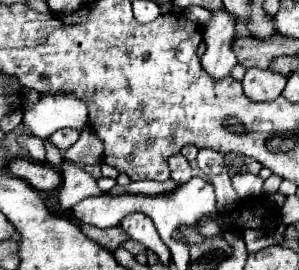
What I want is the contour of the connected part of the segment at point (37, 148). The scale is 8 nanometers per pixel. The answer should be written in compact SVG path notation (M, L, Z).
M20 136L18 142L20 142L24 148L28 148L32 160L38 160L38 162L48 164L48 160L46 160L46 150L44 150L44 144L42 144L40 138L36 138L36 136Z

